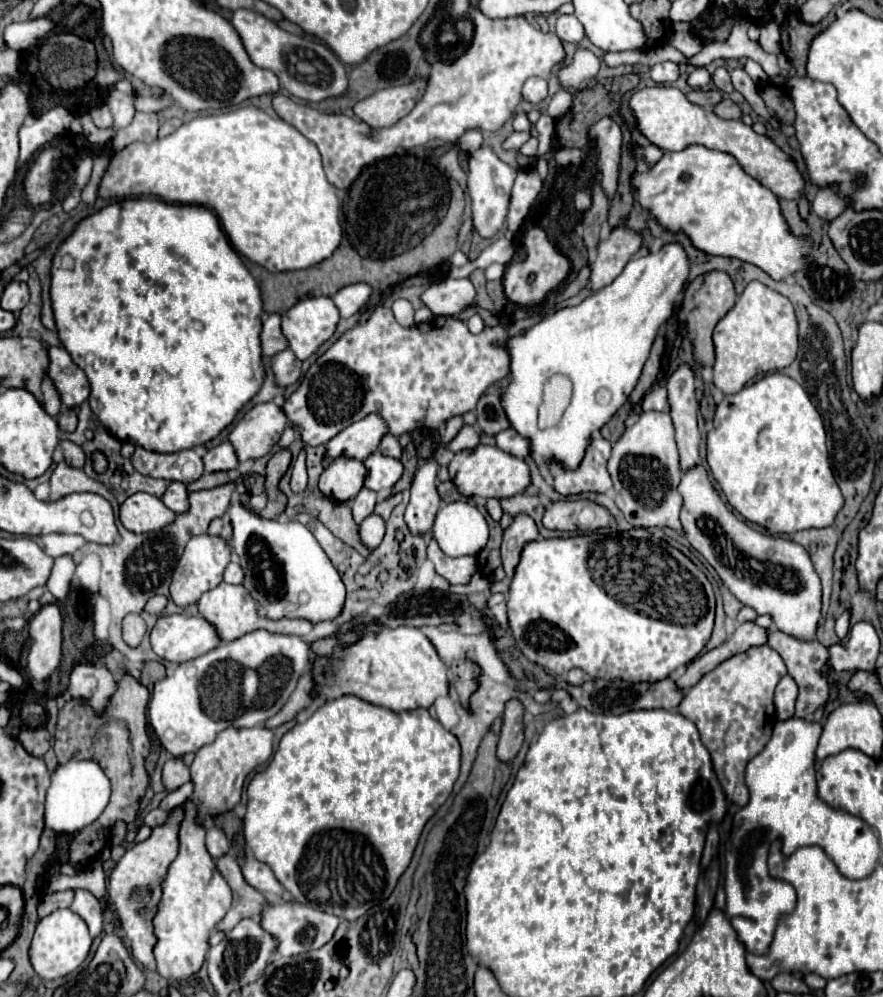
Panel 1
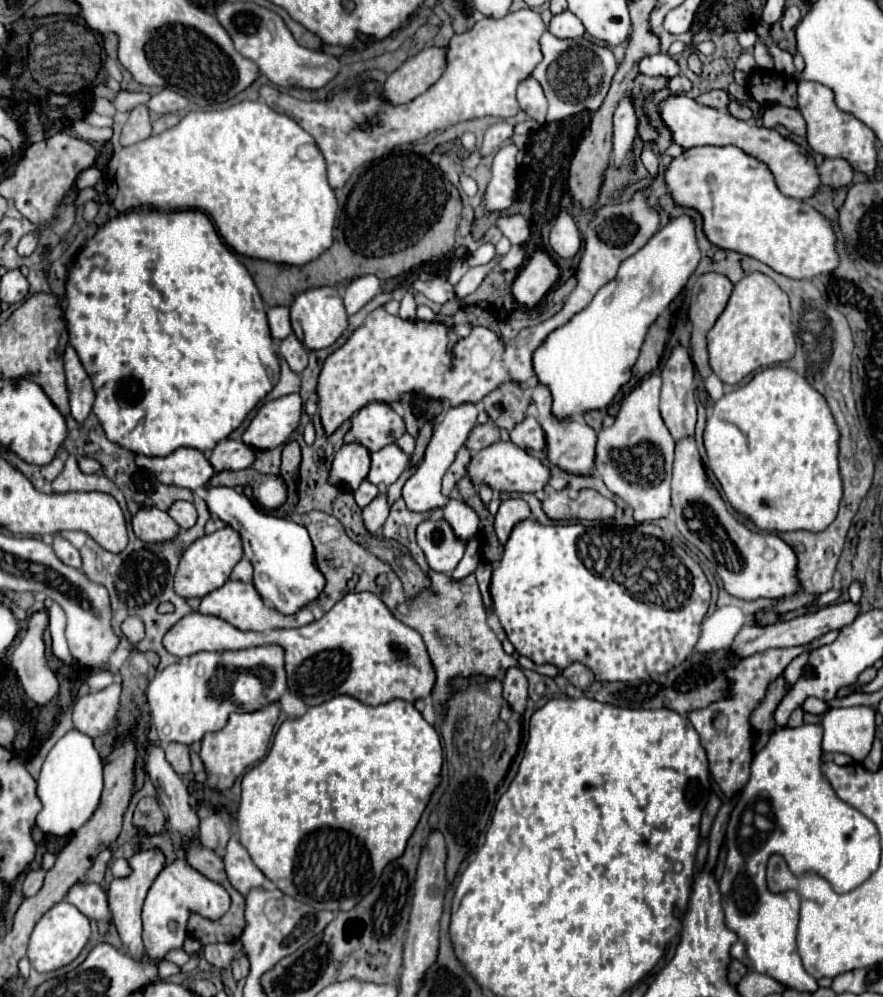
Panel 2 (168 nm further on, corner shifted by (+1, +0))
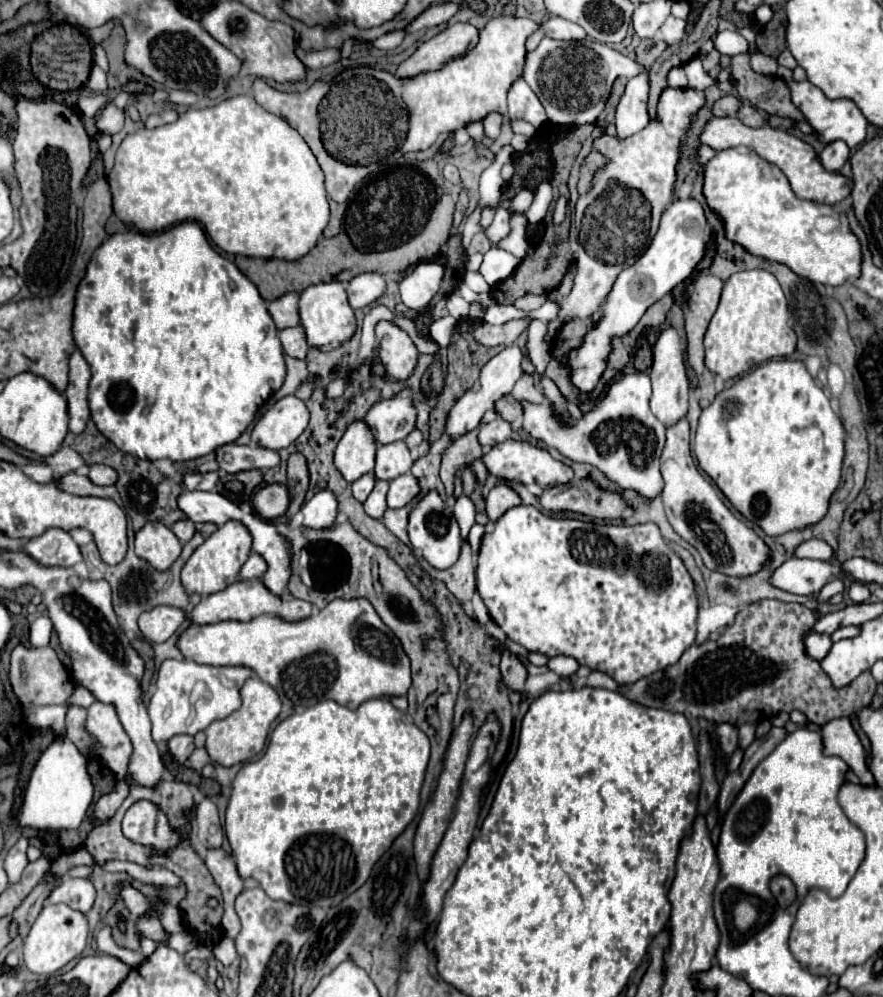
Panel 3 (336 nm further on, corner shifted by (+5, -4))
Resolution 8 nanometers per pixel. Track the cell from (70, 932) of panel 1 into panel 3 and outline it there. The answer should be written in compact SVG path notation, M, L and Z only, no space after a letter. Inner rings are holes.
M45 905L39 917L35 919L27 939L25 939L25 965L29 971L39 975L49 975L59 971L71 959L79 957L87 945L89 925L81 911L75 911L67 905Z

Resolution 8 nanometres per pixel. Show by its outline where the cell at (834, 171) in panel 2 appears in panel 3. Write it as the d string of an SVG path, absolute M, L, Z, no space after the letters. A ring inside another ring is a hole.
M835 141L835 143L829 143L829 145L821 151L819 159L821 159L821 165L823 165L827 171L839 173L841 167L845 165L845 161L849 159L849 155L851 155L849 147L847 147L843 141Z

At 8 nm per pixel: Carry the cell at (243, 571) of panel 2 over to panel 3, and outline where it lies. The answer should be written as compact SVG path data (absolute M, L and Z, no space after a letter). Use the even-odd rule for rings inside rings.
M251 553L249 555L249 559L245 561L245 565L241 567L241 571L239 571L239 577L241 579L259 579L263 573L265 573L265 569L267 569L267 565L265 565L265 561L259 557L259 555L255 555L255 553Z

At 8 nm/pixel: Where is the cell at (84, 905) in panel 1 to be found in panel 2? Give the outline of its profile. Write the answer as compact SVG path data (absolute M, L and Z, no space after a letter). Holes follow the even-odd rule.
M75 883L67 897L65 897L71 905L75 905L83 915L87 915L89 919L97 919L97 921L105 921L109 917L109 909L107 909L107 895L101 889L101 885L97 883Z

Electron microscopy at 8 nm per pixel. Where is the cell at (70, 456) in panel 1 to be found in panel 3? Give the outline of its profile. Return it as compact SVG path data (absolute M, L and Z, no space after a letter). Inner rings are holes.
M89 465L89 475L87 475L95 485L113 485L117 481L117 471L107 467L107 465Z

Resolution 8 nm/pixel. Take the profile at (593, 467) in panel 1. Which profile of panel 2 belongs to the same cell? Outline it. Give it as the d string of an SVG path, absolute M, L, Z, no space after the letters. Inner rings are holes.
M537 383L533 387L533 401L537 405L539 411L539 423L547 435L547 453L549 453L549 461L569 473L575 475L591 475L593 473L593 463L595 463L595 439L597 433L585 423L585 419L581 415L573 415L571 419L559 421L555 419L555 415L551 413L551 391L547 385Z

